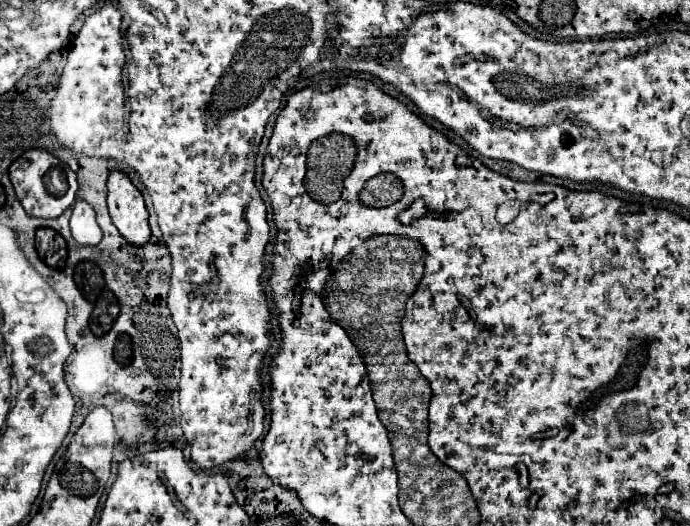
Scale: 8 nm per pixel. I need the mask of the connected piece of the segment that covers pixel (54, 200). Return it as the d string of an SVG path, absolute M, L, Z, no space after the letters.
M30 149L24 155L20 155L10 165L10 181L26 213L42 219L60 217L74 203L78 191L76 173L72 173L56 155L52 155L46 149Z

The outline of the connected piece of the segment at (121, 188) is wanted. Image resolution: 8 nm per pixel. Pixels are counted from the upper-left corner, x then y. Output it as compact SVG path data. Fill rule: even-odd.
M110 171L108 175L108 209L114 225L134 245L144 245L150 237L148 211L142 193L122 171Z

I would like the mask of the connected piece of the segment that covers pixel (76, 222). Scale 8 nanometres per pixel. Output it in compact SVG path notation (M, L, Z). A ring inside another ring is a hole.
M76 199L72 207L70 229L80 245L96 245L102 239L102 231L96 223L96 211L84 199Z

